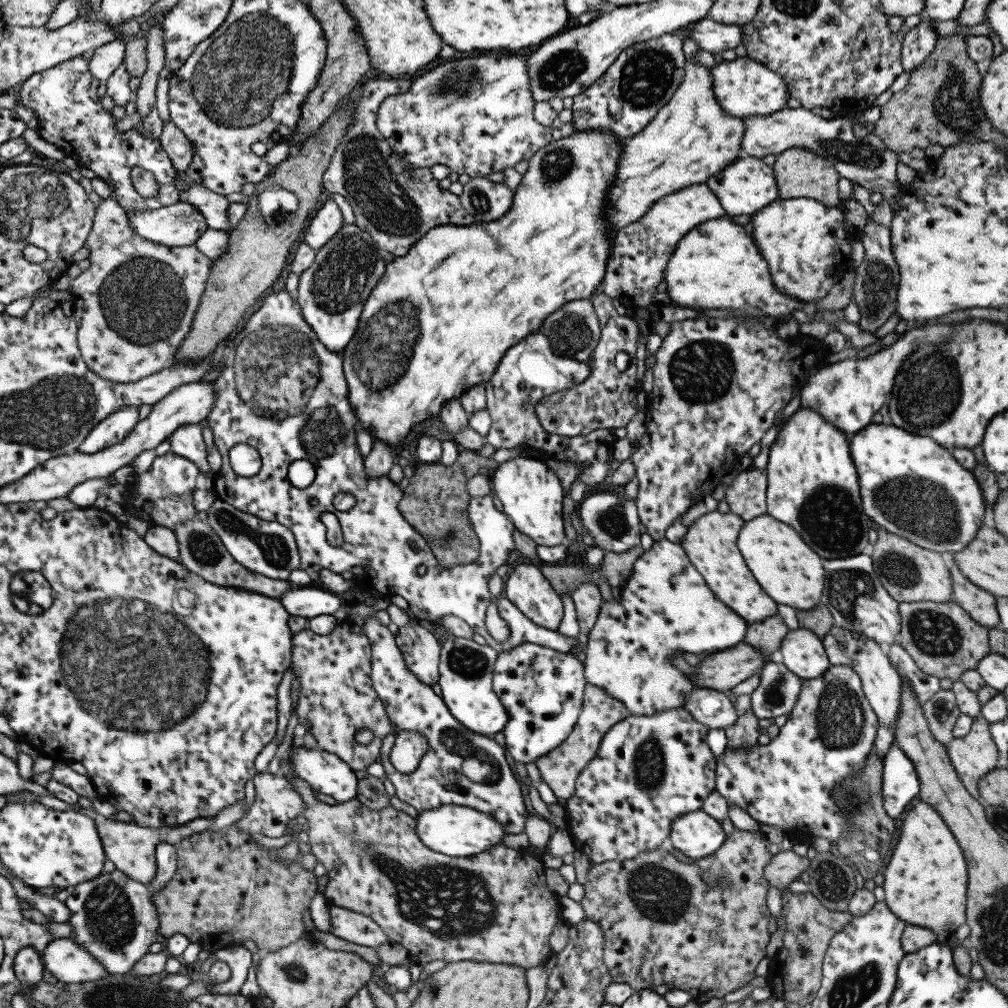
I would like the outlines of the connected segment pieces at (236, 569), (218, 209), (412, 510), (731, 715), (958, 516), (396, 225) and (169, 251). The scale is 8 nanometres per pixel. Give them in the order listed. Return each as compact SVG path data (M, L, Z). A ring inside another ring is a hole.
M196 519L188 520L176 526L172 531L178 542L178 562L193 574L199 575L203 580L211 584L242 588L274 599L278 599L286 590L291 590L294 587L288 580L273 580L243 568L232 559L232 556L221 544L219 537L208 527L207 523Z
M188 178L188 189L178 190L178 201L195 207L203 216L207 229L223 230L229 234L231 229L226 216L229 202L226 197L217 195Z
M460 448L455 462L449 466L439 462L419 463L413 470L409 484L402 490L397 505L401 516L426 540L437 562L445 568L471 563L477 558L478 541L468 517L470 496L466 491L466 481L478 474L479 468L485 464L485 458L477 452Z
M693 688L693 691L685 697L683 709L708 730L725 730L738 718L726 694L710 688Z
M869 423L864 426L859 432L856 432L848 439L849 452L853 466L857 470L857 478L859 478L859 492L861 492L861 508L863 512L868 516L869 522L874 527L883 528L887 532L896 534L901 538L906 538L909 542L920 546L921 548L932 550L933 552L940 553L944 556L949 555L951 552L959 552L965 548L967 544L973 540L975 533L978 532L978 528L982 525L983 512L985 512L985 503L981 494L981 489L973 477L973 473L966 468L963 468L946 448L941 448L939 444L935 444L932 438L925 438L909 434L903 429L897 428L893 425L887 425L883 423L873 424Z
M367 79L361 87L352 125L335 147L326 171L322 176L322 188L331 195L345 198L351 206L354 226L371 237L378 251L403 256L411 246L431 228L442 225L468 226L474 219L461 207L458 195L441 189L431 177L429 169L408 168L408 164L387 146L376 129L376 112L384 98L405 92L409 81ZM403 172L408 173L405 176Z
M111 196L95 207L89 235L83 247L89 251L89 268L71 280L72 319L76 324L77 349L85 366L99 378L127 384L159 372L171 365L179 344L197 310L200 295L209 277L212 260L194 245L167 247L147 242L133 234L123 208Z

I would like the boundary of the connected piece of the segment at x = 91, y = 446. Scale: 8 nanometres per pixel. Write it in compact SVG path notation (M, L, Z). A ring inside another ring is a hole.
M123 405L114 413L108 414L87 433L76 450L83 454L93 454L123 440L139 420L138 407L137 405Z

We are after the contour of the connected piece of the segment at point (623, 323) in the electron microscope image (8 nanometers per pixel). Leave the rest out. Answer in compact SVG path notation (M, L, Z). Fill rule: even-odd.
M596 291L590 298L598 325L600 338L589 358L590 371L587 378L571 388L555 391L542 396L535 403L534 413L541 428L551 435L560 437L583 436L595 429L624 428L637 412L635 381L635 351L639 344L639 330L633 317L619 315L611 305L611 299ZM618 352L629 356L628 365L623 371L613 365L613 358Z

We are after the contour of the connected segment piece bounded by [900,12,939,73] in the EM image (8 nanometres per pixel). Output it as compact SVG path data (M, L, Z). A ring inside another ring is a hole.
M922 12L920 15L920 22L905 33L900 48L901 66L909 73L929 56L939 37L933 31L930 18Z

